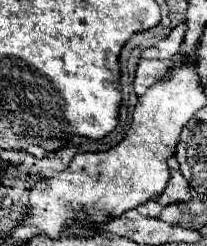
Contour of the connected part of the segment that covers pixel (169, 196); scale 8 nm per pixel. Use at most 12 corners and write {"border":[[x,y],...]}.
{"border":[[171,171],[165,191],[155,201],[159,207],[189,201],[187,179]]}

